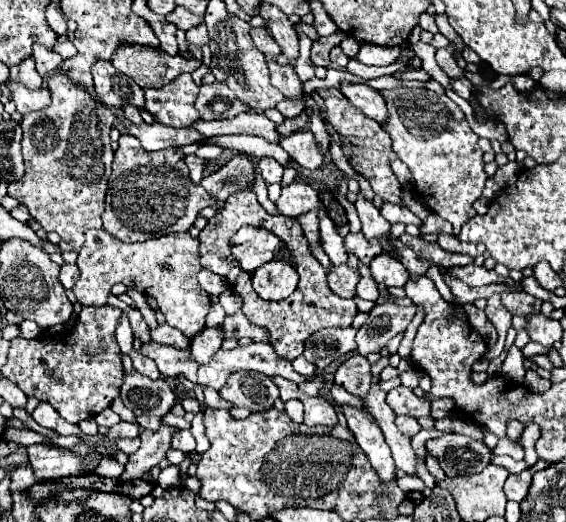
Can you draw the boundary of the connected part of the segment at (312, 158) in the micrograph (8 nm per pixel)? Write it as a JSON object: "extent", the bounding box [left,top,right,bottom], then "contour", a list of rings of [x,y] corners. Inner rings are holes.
{"extent":[280,128,322,170],"contour":[[[304,128],[304,130],[298,130],[290,136],[284,136],[280,140],[280,146],[290,154],[290,158],[300,164],[302,168],[306,170],[316,170],[322,166],[322,152],[320,148],[316,146],[316,140],[314,140],[314,134],[310,132],[310,128]]]}

